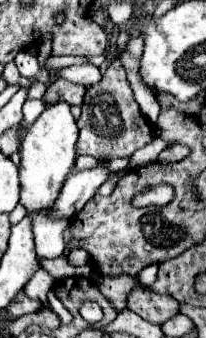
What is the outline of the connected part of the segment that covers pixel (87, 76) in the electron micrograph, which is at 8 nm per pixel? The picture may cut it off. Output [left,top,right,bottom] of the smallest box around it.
[39,55,101,89]

